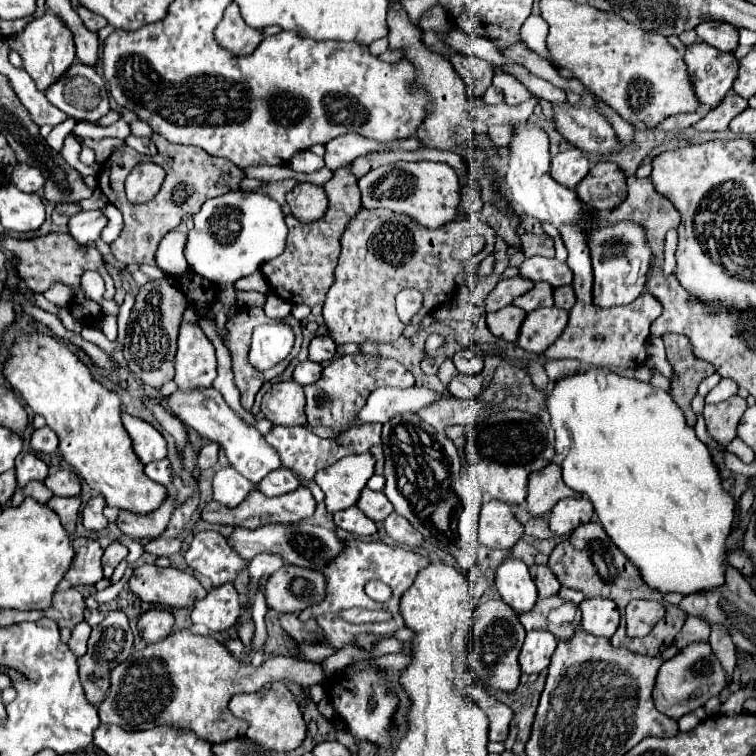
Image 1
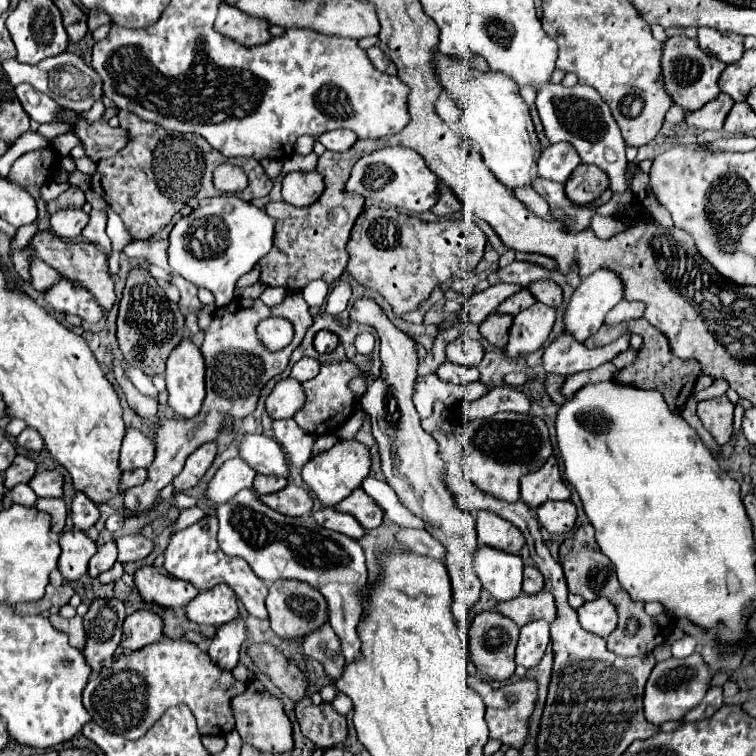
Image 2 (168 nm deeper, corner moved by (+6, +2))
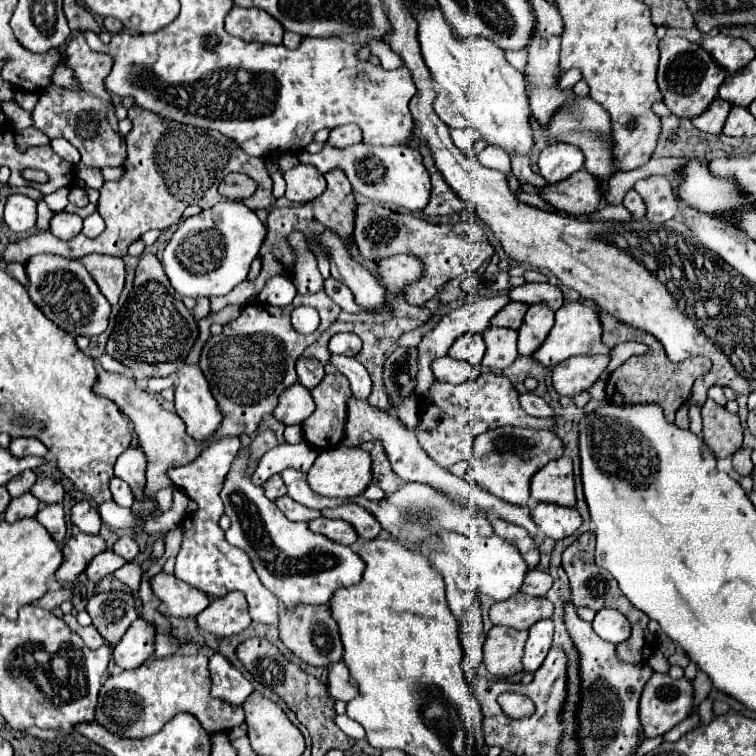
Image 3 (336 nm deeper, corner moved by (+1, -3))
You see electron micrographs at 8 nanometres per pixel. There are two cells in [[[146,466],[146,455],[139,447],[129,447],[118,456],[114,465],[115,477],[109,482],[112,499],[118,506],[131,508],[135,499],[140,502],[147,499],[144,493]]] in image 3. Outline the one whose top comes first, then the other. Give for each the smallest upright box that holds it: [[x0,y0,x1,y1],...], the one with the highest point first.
[[114,447,147,502],[109,477,134,508]]

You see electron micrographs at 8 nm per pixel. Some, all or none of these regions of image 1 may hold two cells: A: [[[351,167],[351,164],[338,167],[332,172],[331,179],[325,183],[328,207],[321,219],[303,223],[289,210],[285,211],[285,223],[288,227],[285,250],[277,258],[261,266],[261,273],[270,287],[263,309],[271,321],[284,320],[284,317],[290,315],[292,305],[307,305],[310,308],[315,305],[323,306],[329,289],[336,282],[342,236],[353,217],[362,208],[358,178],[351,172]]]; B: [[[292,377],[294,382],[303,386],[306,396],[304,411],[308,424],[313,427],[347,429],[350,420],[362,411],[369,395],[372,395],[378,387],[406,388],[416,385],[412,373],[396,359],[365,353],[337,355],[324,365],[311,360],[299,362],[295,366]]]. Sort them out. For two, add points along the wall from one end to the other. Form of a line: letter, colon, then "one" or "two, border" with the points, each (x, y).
A: two, border (270, 292), (275, 292), (291, 306)
B: two, border (323, 365), (318, 379), (303, 386)

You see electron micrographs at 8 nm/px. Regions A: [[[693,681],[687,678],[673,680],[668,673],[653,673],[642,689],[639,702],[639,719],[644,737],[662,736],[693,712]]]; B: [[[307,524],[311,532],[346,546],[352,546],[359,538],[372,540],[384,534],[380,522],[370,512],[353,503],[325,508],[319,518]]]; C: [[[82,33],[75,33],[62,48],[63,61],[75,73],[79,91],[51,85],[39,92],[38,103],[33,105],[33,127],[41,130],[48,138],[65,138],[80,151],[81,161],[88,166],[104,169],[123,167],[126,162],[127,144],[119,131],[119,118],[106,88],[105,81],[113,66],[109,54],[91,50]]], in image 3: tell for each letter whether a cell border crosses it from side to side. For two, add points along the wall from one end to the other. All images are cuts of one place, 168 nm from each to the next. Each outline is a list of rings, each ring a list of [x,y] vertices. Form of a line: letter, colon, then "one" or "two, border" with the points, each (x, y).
A: one
B: two, border (320, 515), (333, 519), (343, 519), (359, 537)
C: one

